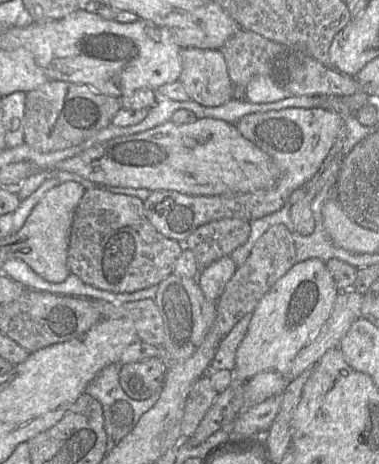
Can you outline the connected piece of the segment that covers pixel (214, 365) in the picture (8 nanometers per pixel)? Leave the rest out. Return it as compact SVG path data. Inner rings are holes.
M247 313L234 325L230 332L220 340L214 358L208 366L208 373L219 370L229 370L233 372L236 350L246 335L251 317L252 313Z

